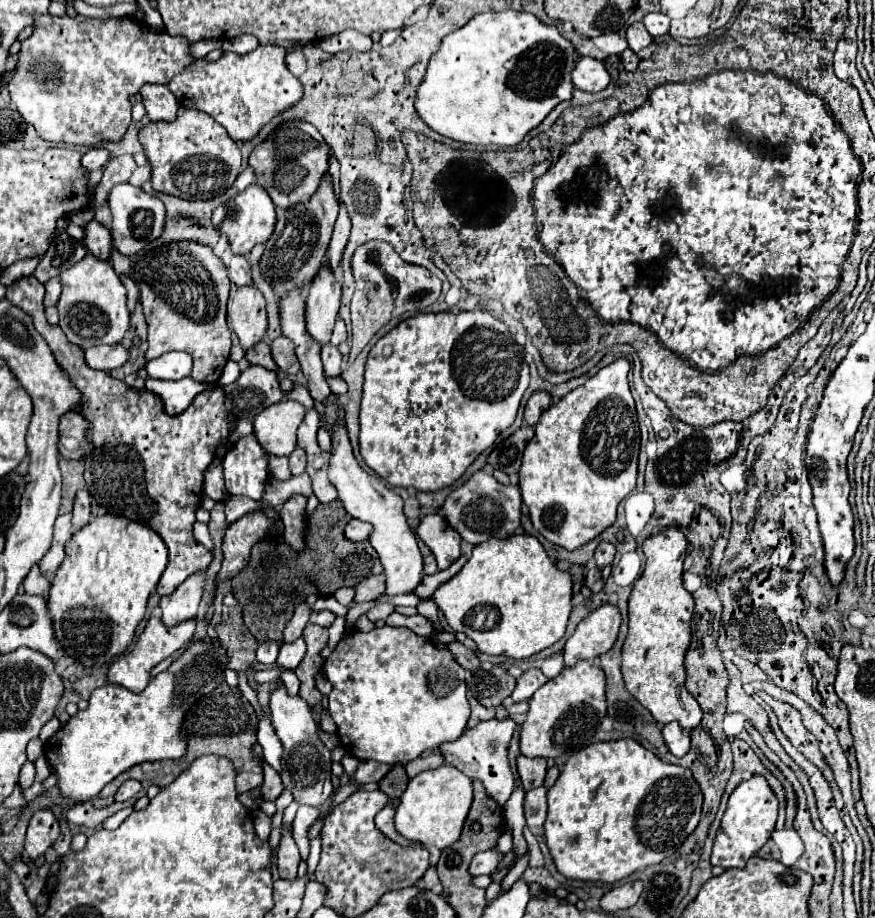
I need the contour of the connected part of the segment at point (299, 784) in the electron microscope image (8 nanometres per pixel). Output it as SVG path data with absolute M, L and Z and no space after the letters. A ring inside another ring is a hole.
M279 685L271 695L271 721L283 745L281 773L279 773L283 787L293 793L293 799L299 805L311 805L311 807L325 805L333 793L331 753L317 735L317 727L309 711L309 705L301 697L289 697L285 689Z

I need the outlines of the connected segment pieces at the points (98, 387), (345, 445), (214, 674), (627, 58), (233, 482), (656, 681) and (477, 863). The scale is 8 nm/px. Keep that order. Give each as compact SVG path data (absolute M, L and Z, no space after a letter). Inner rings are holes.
M29 275L7 285L5 297L33 317L35 329L51 347L59 367L83 395L81 415L91 425L87 441L91 441L93 451L97 453L87 453L87 457L83 457L87 491L107 513L141 521L163 537L169 549L169 565L161 575L157 593L173 593L179 583L191 573L205 569L213 559L209 549L193 537L193 523L195 509L203 497L203 473L213 461L213 453L223 437L229 437L225 393L221 387L205 389L195 401L191 401L187 411L173 417L167 415L163 401L159 401L155 393L147 389L131 389L109 373L87 367L83 349L71 345L57 325L47 323L43 295L45 285Z
M333 393L331 397L327 397L327 403L323 405L323 421L325 421L325 429L331 431L331 451L329 451L331 457L329 457L329 467L327 467L329 483L337 489L337 497L351 517L373 525L369 543L377 551L381 565L385 569L385 575L387 575L385 595L411 593L423 577L423 557L417 547L417 539L403 515L403 499L393 489L385 487L381 479L365 473L357 465L355 455L349 445L345 415L343 415L343 409L337 407L337 395Z
M209 641L191 645L183 655L177 655L173 665L155 675L149 685L141 693L133 693L119 685L103 685L91 693L89 707L73 715L47 743L45 743L45 757L49 761L51 773L57 777L57 787L63 797L85 803L99 795L99 791L113 781L123 771L131 769L133 765L145 761L159 761L159 759L179 759L185 755L185 741L179 733L181 721L189 707L199 699L199 695L211 693L217 685L221 685L223 671L227 667L227 653L221 645L213 645Z
M625 49L623 55L621 55L621 63L623 63L625 71L635 71L637 65L639 65L639 57L631 49Z
M255 433L233 443L223 457L223 477L229 495L245 495L253 501L263 499L269 479L267 453L259 445Z
M677 527L663 529L643 543L647 557L641 577L629 595L629 633L621 651L621 673L625 689L651 711L657 723L677 721L685 731L699 725L703 713L693 695L685 689L685 651L691 641L693 597L681 583L687 539Z
M489 849L489 851L483 851L483 853L477 853L469 865L469 873L473 877L477 875L491 875L497 865L501 861L501 855L495 851L495 849Z

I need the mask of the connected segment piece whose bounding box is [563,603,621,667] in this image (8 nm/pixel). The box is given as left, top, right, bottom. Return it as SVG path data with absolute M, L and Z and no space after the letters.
M605 603L589 613L563 647L565 667L573 667L579 659L595 659L607 653L617 639L619 625L621 615L615 605Z

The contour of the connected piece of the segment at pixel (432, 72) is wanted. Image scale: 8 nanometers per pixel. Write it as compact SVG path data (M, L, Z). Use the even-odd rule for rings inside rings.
M487 11L475 15L467 25L447 35L439 51L431 57L427 73L417 87L415 111L433 131L467 145L515 147L535 129L551 109L573 97L571 71L579 55L557 27L541 23L525 11Z

